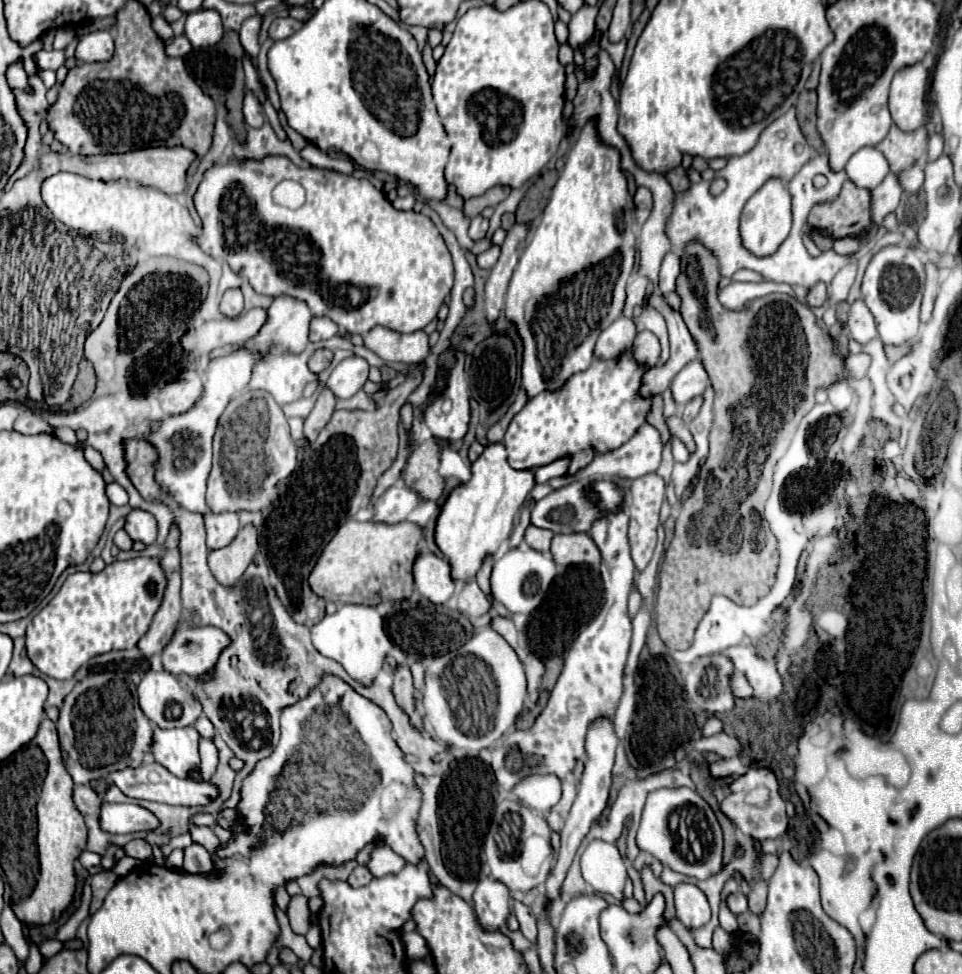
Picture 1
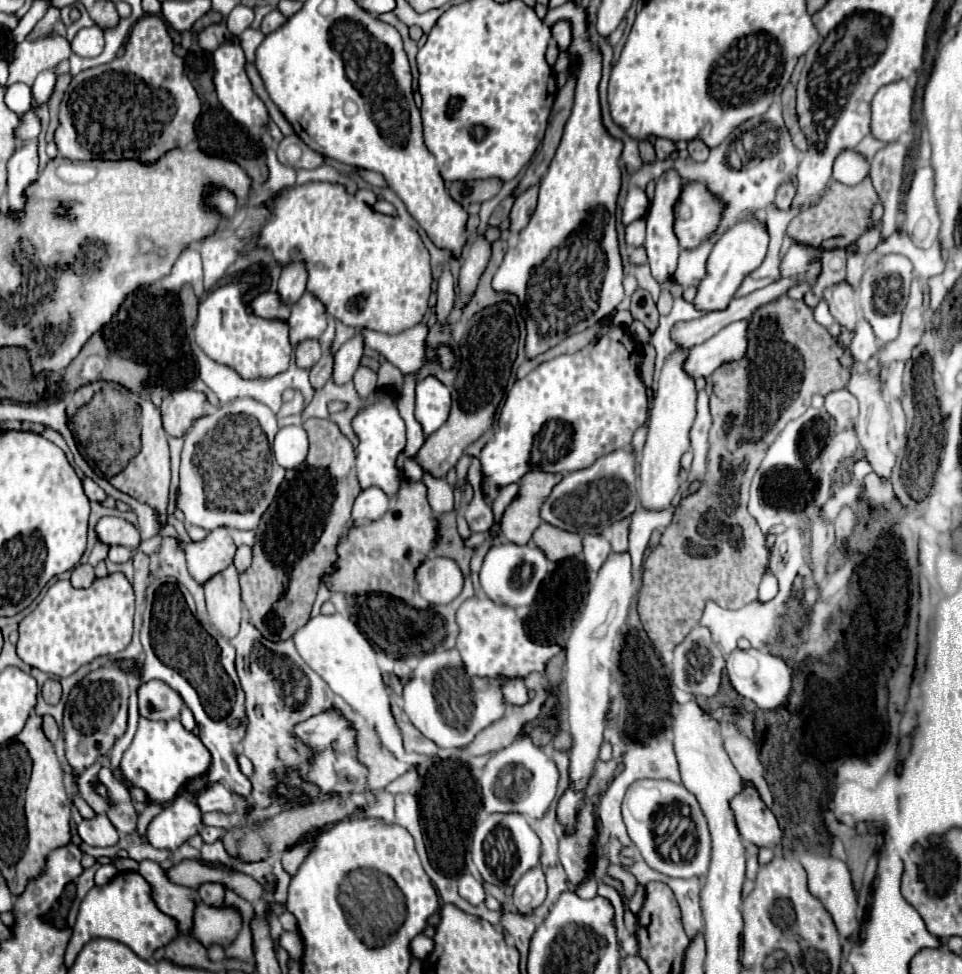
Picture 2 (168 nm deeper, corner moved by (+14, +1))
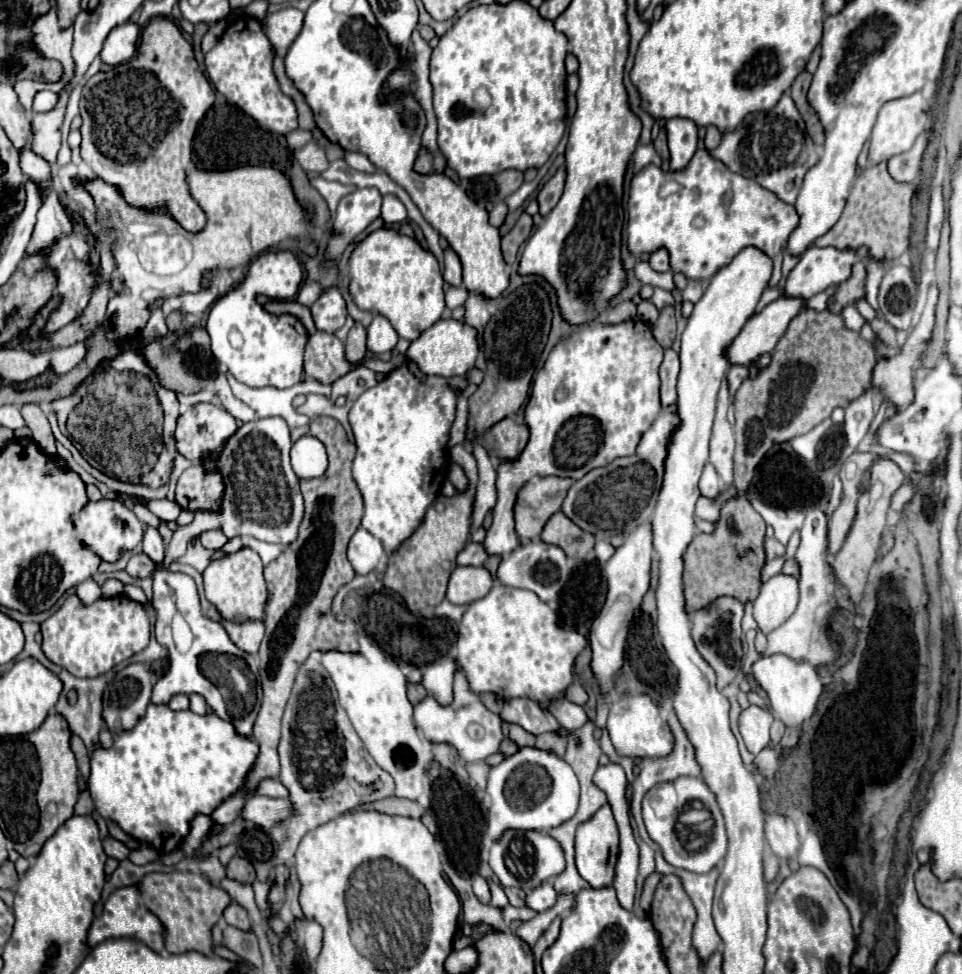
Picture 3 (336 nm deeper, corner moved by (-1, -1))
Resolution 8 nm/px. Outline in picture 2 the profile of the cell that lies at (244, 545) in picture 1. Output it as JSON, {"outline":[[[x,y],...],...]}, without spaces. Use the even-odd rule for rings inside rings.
{"outline":[[[229,566],[205,584],[205,598],[207,616],[221,636],[227,640],[237,636],[243,616],[243,602],[239,596],[239,574],[235,566]]]}

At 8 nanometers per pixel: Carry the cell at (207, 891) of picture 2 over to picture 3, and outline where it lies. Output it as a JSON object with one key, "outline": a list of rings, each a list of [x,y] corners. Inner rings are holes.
{"outline":[[[230,902],[230,906],[224,910],[224,920],[226,920],[230,926],[242,928],[242,930],[248,930],[248,928],[250,928],[248,912],[246,912],[244,906],[240,906],[238,902]]]}

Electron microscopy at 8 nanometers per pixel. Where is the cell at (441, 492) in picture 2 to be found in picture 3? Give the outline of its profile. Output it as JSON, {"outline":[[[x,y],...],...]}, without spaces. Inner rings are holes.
{"outline":[[[438,320],[434,326],[424,330],[406,350],[406,360],[412,360],[428,376],[466,376],[478,356],[478,334],[474,328],[458,320]]]}

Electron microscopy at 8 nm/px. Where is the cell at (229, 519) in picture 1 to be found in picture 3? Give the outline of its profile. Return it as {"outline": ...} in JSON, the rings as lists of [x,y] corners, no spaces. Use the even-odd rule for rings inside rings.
{"outline":[[[244,546],[234,554],[212,560],[204,570],[204,590],[206,598],[222,612],[224,618],[234,620],[262,620],[264,618],[264,600],[268,598],[268,588],[262,576],[262,562],[252,548]]]}

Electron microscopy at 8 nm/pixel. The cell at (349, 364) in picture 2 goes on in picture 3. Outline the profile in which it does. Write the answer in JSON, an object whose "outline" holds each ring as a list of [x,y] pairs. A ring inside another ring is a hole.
{"outline":[[[374,316],[372,324],[368,326],[368,342],[366,342],[366,348],[368,352],[372,354],[382,354],[382,352],[388,352],[396,346],[398,342],[398,334],[396,330],[390,326],[388,320],[384,320],[384,316]]]}

